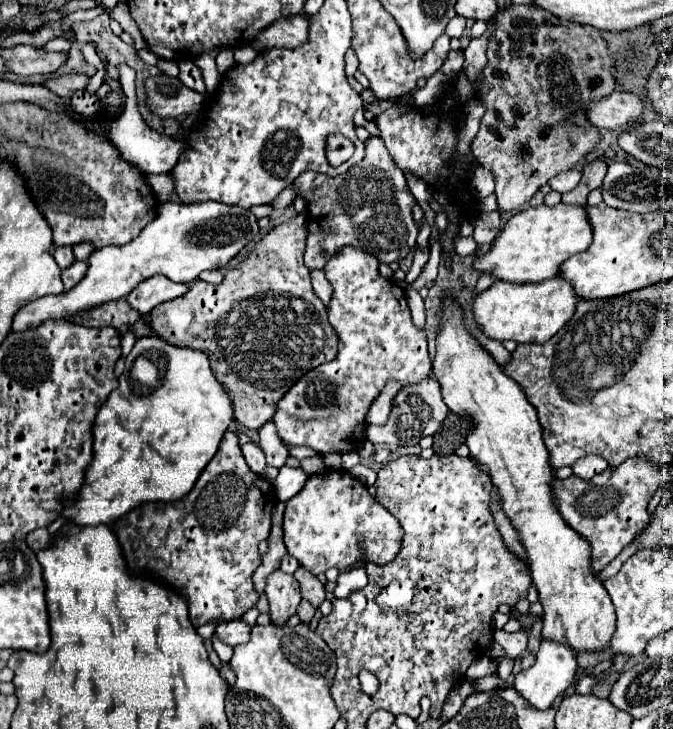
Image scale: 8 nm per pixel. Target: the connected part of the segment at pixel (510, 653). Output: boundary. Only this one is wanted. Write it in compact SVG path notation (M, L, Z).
M498 629L498 631L494 631L494 641L502 645L504 655L506 655L508 659L516 659L516 657L520 657L520 655L526 651L528 629L520 629L518 633L512 633L512 635L500 633L500 629Z

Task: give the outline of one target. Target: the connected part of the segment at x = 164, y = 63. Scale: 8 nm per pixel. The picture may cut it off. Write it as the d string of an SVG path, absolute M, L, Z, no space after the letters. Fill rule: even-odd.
M158 59L156 66L165 74L170 77L177 77L179 74L179 67L176 61L169 59Z

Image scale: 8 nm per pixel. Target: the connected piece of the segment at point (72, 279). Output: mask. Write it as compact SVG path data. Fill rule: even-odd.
M74 261L68 269L62 271L62 283L64 289L72 289L78 281L82 281L82 277L86 275L86 261Z

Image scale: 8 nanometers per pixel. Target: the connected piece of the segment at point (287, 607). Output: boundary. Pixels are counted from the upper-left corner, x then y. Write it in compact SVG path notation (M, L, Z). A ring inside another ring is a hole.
M280 569L268 575L266 597L270 603L272 623L276 623L276 625L284 625L286 619L296 613L296 609L302 601L298 581L292 575L282 573Z

